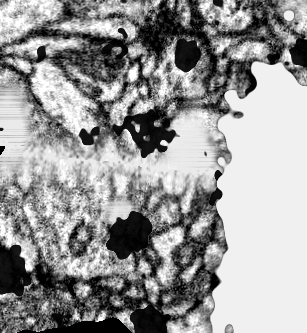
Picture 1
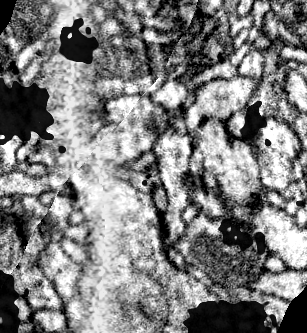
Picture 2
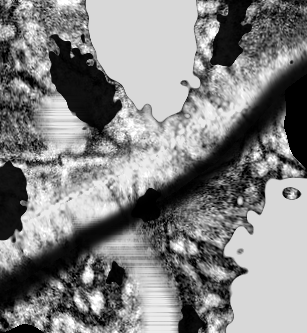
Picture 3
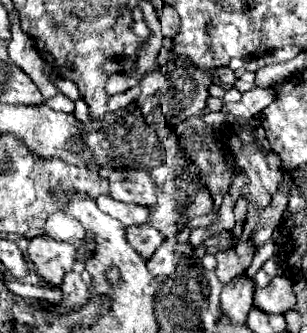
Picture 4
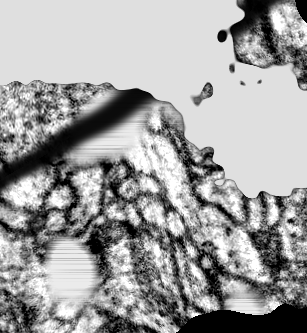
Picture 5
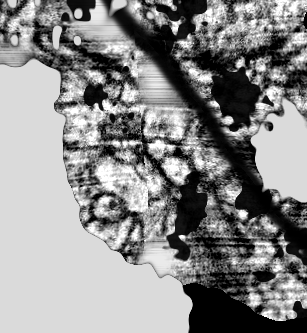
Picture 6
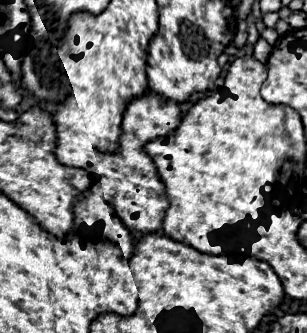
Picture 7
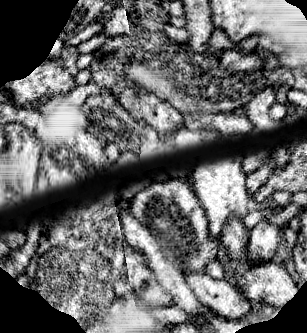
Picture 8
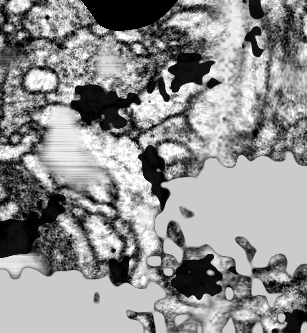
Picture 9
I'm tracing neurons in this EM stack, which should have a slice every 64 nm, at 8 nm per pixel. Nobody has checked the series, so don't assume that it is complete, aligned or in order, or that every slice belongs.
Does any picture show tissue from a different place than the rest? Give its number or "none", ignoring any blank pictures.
7

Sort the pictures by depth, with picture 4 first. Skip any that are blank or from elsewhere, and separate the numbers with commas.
4, 6, 3, 2, 8, 9, 1, 5

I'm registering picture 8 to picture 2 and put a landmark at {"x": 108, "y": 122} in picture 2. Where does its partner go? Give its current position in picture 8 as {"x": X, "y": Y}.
{"x": 152, "y": 121}

